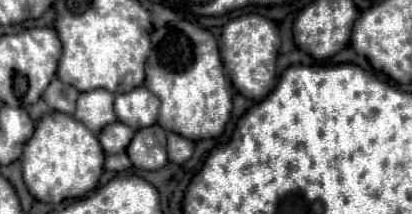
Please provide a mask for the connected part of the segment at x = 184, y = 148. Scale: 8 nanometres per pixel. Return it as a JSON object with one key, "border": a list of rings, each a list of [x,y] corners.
{"border":[[[168,133],[168,159],[172,163],[184,163],[192,157],[194,143],[186,137],[180,137],[178,133]]]}

